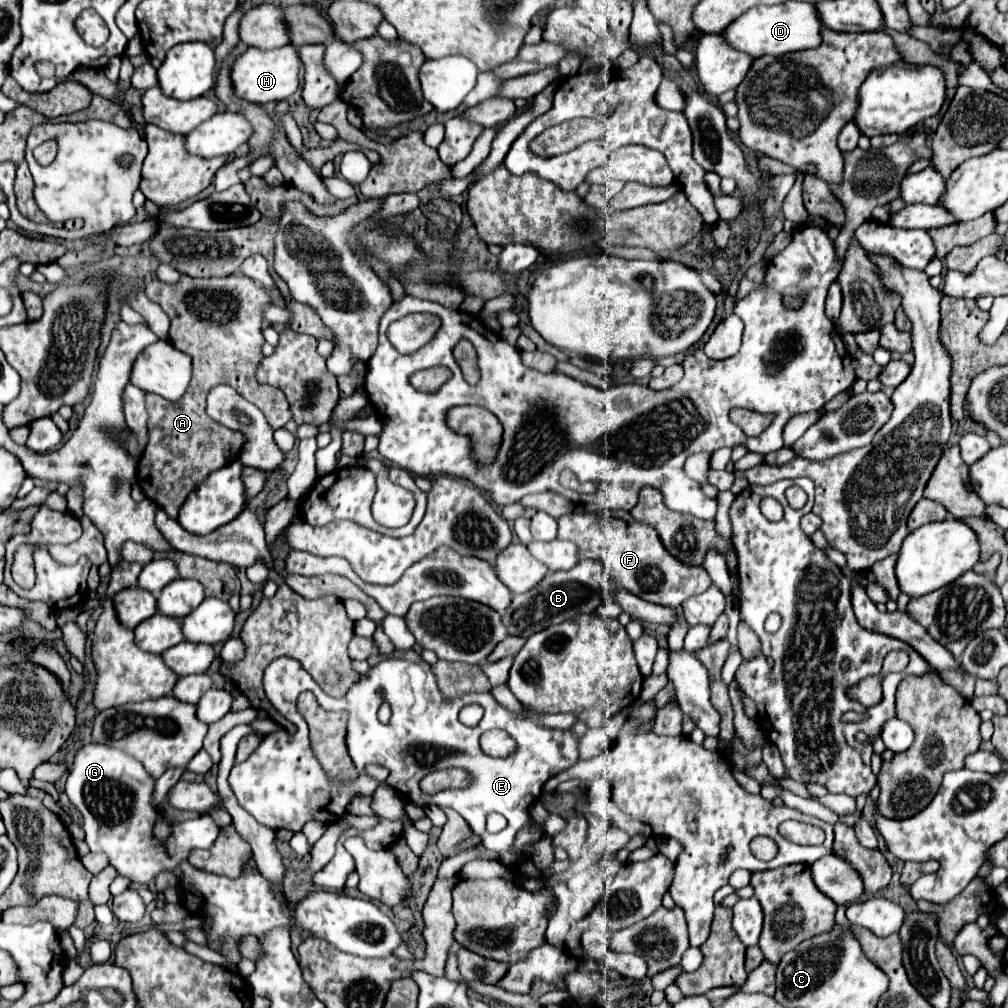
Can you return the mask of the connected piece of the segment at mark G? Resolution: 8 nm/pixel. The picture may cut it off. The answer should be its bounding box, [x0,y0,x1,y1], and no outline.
[66,742,220,884]

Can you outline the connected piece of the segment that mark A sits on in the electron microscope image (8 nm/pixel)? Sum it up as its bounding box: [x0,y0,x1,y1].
[136,274,292,518]

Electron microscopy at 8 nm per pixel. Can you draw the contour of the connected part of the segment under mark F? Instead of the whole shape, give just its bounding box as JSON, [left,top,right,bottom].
[558,512,712,608]

